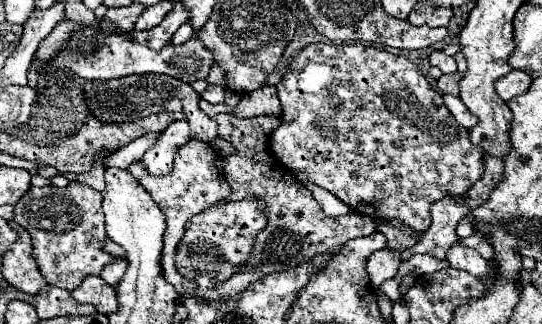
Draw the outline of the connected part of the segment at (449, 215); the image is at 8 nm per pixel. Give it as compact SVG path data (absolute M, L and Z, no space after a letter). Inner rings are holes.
M449 196L443 200L437 200L431 206L431 226L427 228L427 232L423 232L421 240L409 248L407 252L401 254L401 260L405 260L411 254L431 254L439 260L447 258L447 252L455 246L455 242L459 240L455 234L455 228L459 224L461 218L465 218L469 214L467 204L463 202L463 196Z

